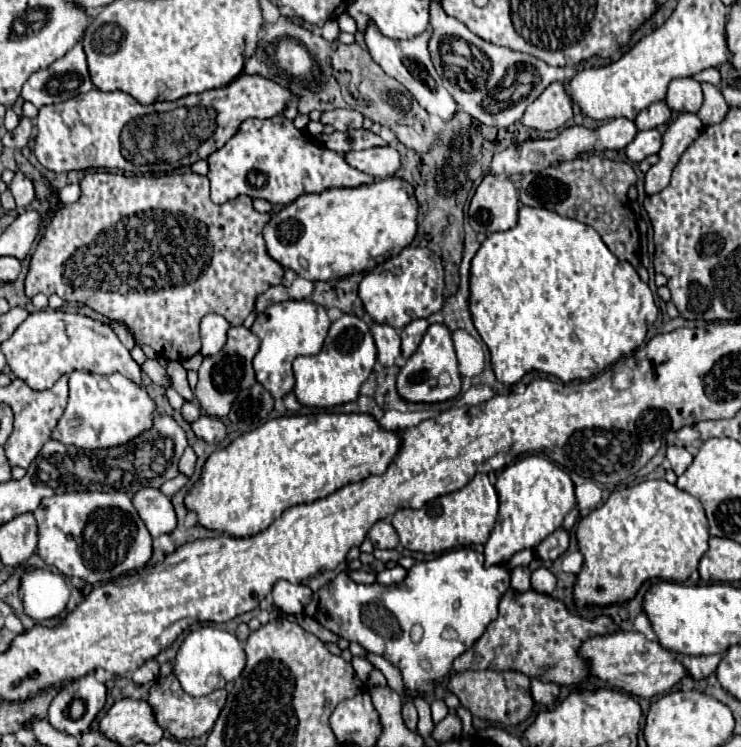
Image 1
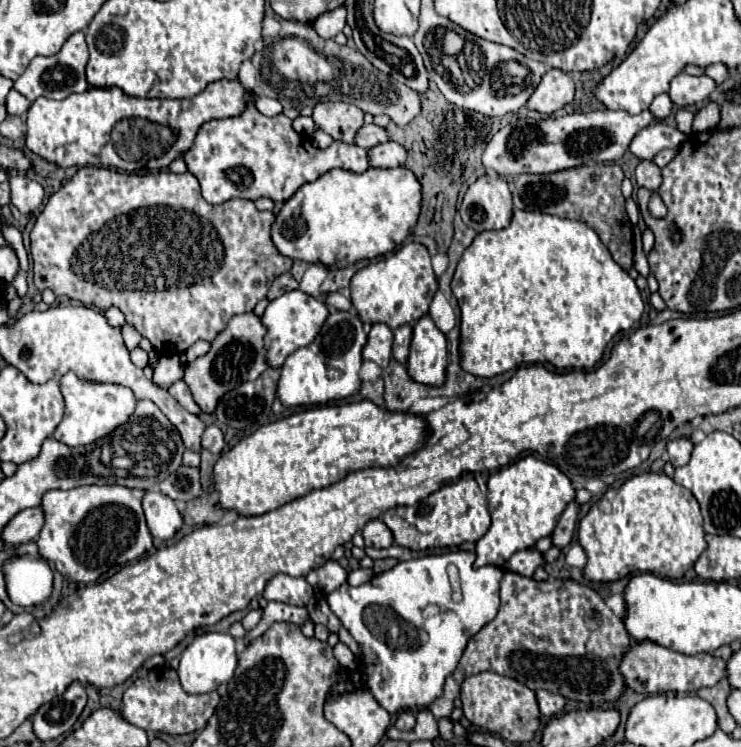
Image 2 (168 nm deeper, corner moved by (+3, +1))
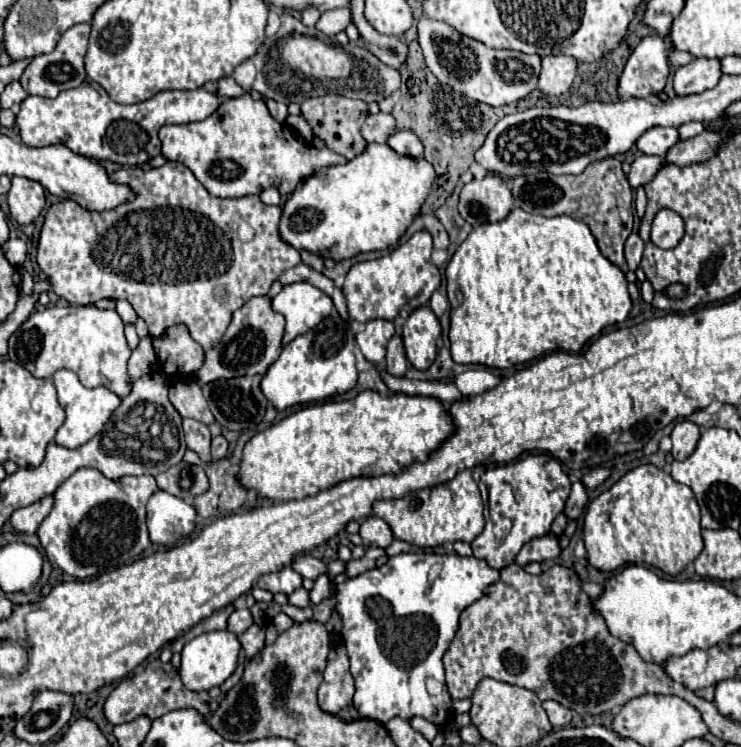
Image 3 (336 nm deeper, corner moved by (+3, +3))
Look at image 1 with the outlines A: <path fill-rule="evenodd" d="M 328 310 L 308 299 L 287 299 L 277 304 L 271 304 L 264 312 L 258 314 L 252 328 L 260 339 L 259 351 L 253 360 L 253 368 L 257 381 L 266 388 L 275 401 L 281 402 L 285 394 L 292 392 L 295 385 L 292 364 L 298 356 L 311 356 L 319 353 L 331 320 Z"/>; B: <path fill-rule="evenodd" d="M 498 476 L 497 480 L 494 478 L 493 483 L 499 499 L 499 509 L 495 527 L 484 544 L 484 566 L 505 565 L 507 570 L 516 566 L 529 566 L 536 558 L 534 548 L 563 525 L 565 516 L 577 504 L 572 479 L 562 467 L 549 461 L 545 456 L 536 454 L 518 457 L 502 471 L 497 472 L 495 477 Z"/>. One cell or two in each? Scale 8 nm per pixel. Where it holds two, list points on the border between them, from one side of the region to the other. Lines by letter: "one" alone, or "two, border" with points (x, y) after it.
A: one
B: two, border (533, 549), (521, 549), (505, 565)

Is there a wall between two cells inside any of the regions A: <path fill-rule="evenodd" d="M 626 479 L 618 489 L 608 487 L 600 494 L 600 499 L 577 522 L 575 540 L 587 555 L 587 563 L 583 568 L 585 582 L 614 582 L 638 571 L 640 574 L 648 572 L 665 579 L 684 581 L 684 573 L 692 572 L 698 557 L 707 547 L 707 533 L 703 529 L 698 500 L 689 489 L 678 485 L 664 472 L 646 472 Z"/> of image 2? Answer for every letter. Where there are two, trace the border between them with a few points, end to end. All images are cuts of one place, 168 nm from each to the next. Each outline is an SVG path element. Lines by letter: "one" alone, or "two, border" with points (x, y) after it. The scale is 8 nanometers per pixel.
A: one

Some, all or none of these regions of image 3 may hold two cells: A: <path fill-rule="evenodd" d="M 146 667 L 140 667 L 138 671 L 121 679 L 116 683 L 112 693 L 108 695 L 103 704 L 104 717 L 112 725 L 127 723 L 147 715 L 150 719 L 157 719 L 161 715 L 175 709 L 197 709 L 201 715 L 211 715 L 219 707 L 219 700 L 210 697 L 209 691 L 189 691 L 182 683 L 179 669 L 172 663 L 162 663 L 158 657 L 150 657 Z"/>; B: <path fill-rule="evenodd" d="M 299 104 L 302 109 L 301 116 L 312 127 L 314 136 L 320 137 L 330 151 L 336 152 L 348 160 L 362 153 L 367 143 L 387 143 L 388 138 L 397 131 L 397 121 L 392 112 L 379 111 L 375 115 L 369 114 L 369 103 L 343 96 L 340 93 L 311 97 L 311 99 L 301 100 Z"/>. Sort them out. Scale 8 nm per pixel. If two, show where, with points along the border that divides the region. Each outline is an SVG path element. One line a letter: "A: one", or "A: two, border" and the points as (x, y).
A: one
B: two, border (368, 113), (360, 127), (361, 136), (367, 142)

